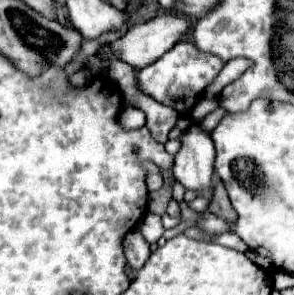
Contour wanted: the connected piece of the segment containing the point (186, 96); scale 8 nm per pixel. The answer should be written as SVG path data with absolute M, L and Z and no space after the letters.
M180 40L162 58L158 58L154 64L138 72L138 82L140 82L140 90L146 96L154 98L156 102L164 106L174 108L180 114L189 114L192 110L192 103L194 108L202 97L202 92L206 90L206 86L216 78L216 74L220 74L222 66L224 62L216 58L214 54L204 54L202 50L196 48L196 44L188 40Z

